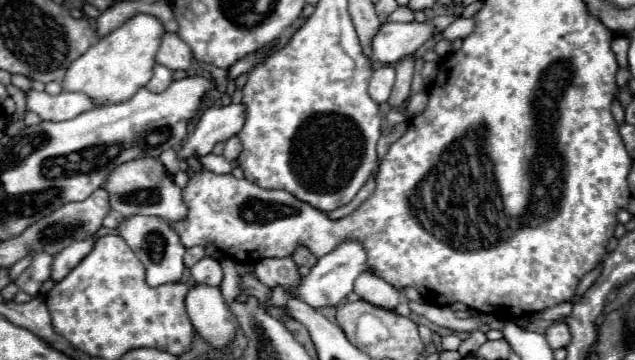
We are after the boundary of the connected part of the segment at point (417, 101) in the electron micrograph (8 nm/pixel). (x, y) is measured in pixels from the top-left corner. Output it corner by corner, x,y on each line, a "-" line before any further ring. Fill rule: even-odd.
412,93
410,95
410,101
408,101
408,107
406,107
408,117
414,119
416,115
420,115
424,111
426,103
428,103
428,95
426,93

